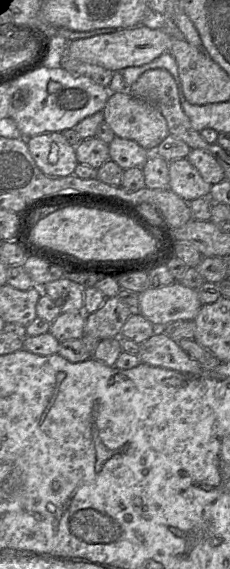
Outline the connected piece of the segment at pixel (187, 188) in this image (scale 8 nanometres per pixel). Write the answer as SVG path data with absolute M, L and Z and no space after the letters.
M187 158L169 162L168 188L186 202L209 197L211 186Z

